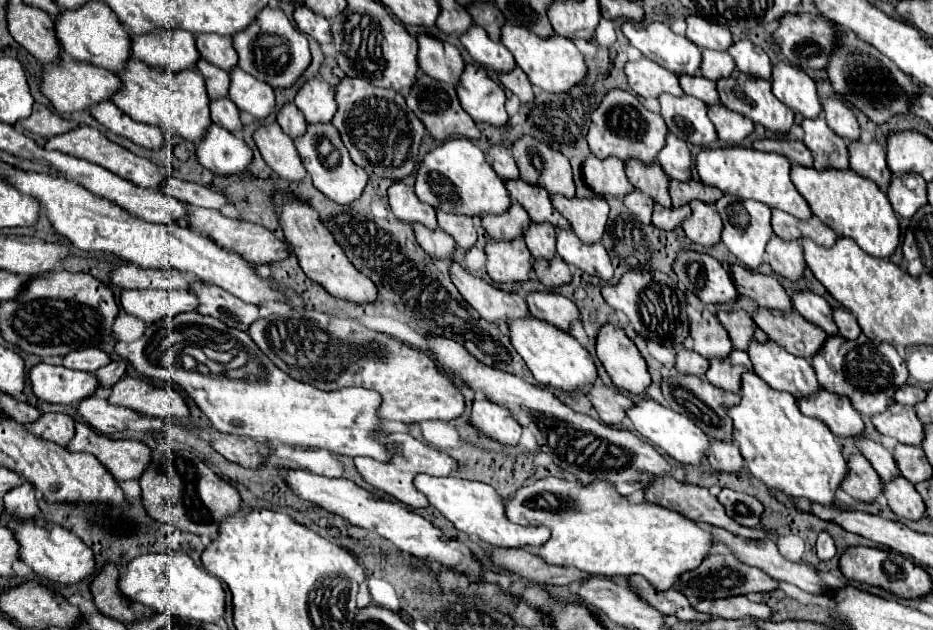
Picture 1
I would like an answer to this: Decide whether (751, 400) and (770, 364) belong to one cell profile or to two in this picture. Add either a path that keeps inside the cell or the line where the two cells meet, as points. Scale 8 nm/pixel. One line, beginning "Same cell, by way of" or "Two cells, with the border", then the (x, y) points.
Two cells, with the border (754, 373), (766, 382), (767, 387), (772, 387), (775, 391), (789, 392), (798, 401)

